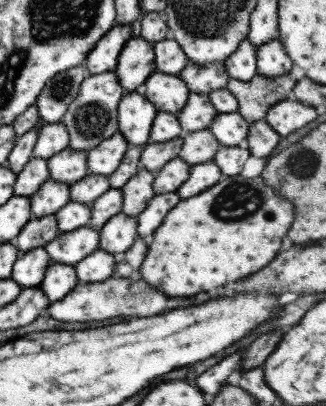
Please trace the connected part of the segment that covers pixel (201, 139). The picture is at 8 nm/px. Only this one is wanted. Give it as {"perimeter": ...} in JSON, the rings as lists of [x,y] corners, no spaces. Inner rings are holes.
{"perimeter":[[[207,129],[189,132],[182,136],[178,157],[188,164],[210,162],[221,145]]]}

